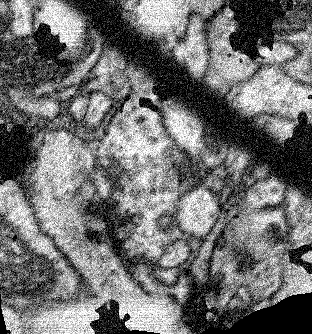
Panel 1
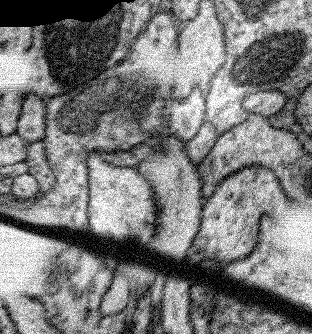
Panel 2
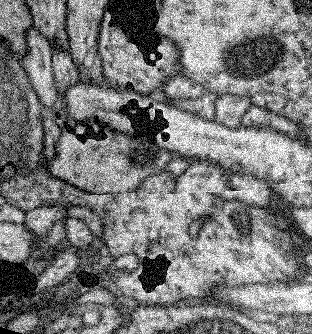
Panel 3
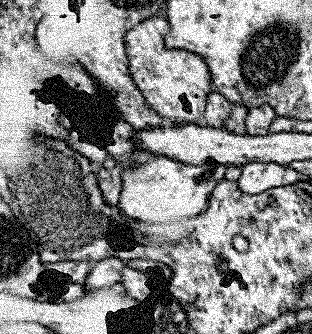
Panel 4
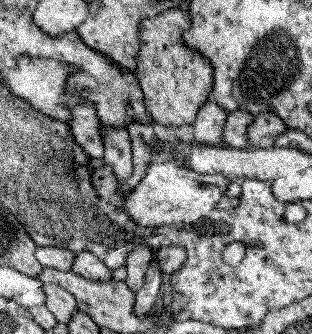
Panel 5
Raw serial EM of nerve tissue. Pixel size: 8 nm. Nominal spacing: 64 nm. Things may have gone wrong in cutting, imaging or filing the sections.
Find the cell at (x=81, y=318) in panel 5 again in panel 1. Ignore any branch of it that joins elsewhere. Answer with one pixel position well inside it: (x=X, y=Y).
(x=20, y=11)

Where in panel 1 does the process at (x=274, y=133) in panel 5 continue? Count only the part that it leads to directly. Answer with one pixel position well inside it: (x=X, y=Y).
(x=270, y=192)

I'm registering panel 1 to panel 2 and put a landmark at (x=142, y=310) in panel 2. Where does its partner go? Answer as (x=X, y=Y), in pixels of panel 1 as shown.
(x=206, y=264)

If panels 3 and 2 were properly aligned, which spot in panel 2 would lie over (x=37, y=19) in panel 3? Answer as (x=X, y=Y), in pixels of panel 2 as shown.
(x=212, y=103)

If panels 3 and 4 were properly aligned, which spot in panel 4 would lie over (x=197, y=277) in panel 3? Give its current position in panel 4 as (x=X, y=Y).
(x=259, y=294)

